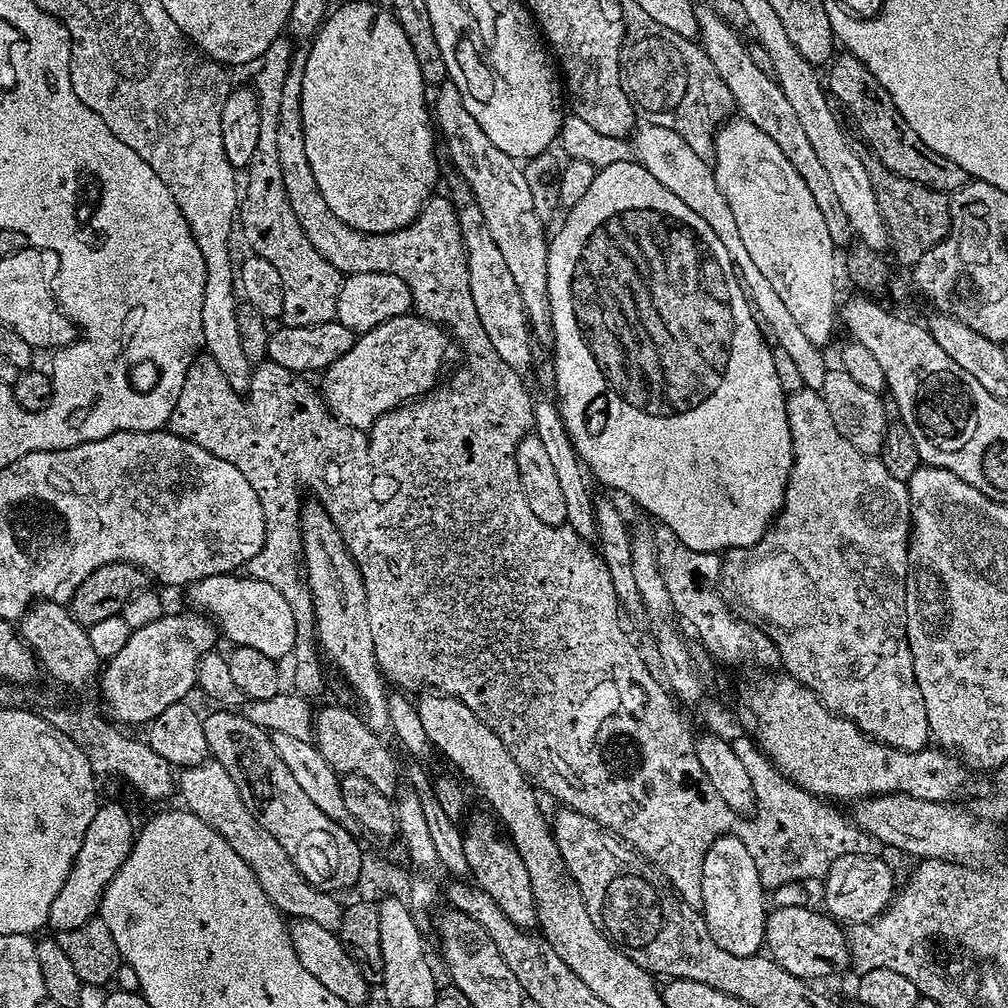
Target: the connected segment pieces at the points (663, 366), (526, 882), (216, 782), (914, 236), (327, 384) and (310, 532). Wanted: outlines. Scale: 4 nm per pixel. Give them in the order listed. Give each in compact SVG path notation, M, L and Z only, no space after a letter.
M635 159L617 162L599 169L594 182L590 182L590 190L586 190L586 194L582 194L582 198L578 198L576 205L567 209L565 216L568 217L561 222L560 229L556 233L551 233L548 242L546 290L548 291L550 345L552 344L552 376L556 379L554 403L560 410L560 417L568 431L568 438L576 455L580 458L580 463L591 475L593 472L606 487L613 488L614 491L621 492L624 496L629 496L642 511L649 512L653 516L653 521L670 526L670 530L674 530L674 534L678 534L678 538L682 538L682 542L686 542L686 546L690 546L690 550L720 554L734 548L753 548L775 521L780 507L784 503L784 487L792 469L792 435L788 426L786 393L784 387L778 382L778 370L774 370L772 348L754 315L753 305L750 303L741 277L737 273L737 265L733 264L726 246L722 246L722 242L718 242L718 234L714 234L714 230L710 230L710 226L706 226L706 222L702 222L702 218L698 218L698 214L694 214L694 210L690 210L690 206L686 206L686 202L680 201L675 194L670 194L670 190L666 190L666 186L662 186L662 182L658 182L658 178L654 178L654 174L650 174L650 170L643 168Z
M488 824L470 825L463 833L463 838L466 861L469 863L470 876L475 887L488 894L494 900L494 906L498 906L498 910L502 910L502 914L506 914L506 918L510 918L510 922L514 922L525 930L535 929L537 927L536 903L530 886L530 874L526 874L526 866L522 862L522 858L516 853L515 848L507 839L496 840L496 836Z
M211 758L192 768L185 768L178 776L178 796L184 799L183 807L193 812L206 826L218 830L222 838L234 848L238 858L254 870L254 878L258 878L258 886L270 898L270 902L285 917L298 920L309 920L316 922L318 926L329 929L339 929L340 919L344 916L344 908L339 904L337 897L330 892L324 892L314 887L308 879L300 873L298 866L282 850L278 838L270 834L254 818L254 814L242 802L242 794L238 794L238 786L234 786L234 778L226 774L226 770L218 761Z
M857 143L855 150L862 166L866 166L866 174L870 174L878 210L882 214L885 226L888 227L891 251L896 251L898 263L908 264L907 266L916 265L926 250L930 250L948 236L948 230L952 226L949 197L945 193L930 190L918 182L910 182L910 178L894 174L889 168L882 166L882 162L867 144Z
M409 314L390 318L374 326L369 332L359 333L354 346L350 346L350 350L346 350L342 358L338 358L329 368L323 370L322 399L328 411L341 423L347 424L349 428L367 430L382 414L399 408L405 402L415 401L437 387L436 371L444 364L444 351L448 344L450 345L449 333L423 316Z
M311 502L299 509L299 526L303 544L302 568L306 573L308 593L312 595L311 615L318 648L344 675L352 692L364 703L362 716L373 732L383 733L389 727L389 691L384 690L385 677L376 664L374 638L370 638L370 622L366 610L366 586L356 560L348 552L344 539L336 529L323 504Z

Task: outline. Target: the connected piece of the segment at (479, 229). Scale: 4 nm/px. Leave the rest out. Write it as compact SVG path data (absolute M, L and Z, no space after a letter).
M457 185L450 191L450 199L456 207L464 253L468 259L470 294L474 298L474 310L478 310L478 322L482 322L482 330L486 330L486 338L490 338L490 346L500 360L506 362L515 372L527 373L527 368L532 364L534 340L530 335L528 316L522 306L522 294L518 294L518 286L514 286L510 269L506 267L494 238L490 238L490 230L486 230L486 218L482 218L482 210L478 210L474 194L467 185Z

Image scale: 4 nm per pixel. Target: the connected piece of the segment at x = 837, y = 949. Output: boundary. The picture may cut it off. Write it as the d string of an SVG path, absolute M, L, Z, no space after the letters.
M812 906L773 907L772 913L762 920L762 944L782 970L790 970L799 980L817 982L828 976L832 968L840 972L849 967L848 938L845 929L823 911L815 912Z

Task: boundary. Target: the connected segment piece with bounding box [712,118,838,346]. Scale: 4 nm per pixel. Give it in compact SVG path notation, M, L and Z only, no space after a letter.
M732 118L720 125L716 130L712 145L714 171L718 190L722 190L722 198L730 206L734 214L734 222L738 222L738 234L742 238L742 246L746 246L746 254L750 254L750 262L758 266L762 278L774 286L774 294L782 298L782 306L790 312L798 330L806 334L806 338L817 346L832 336L832 327L838 324L838 299L836 300L836 268L838 272L838 256L834 251L830 233L823 221L822 212L818 208L813 195L810 194L806 182L802 182L802 174L790 166L786 154L778 150L754 122L743 118Z

